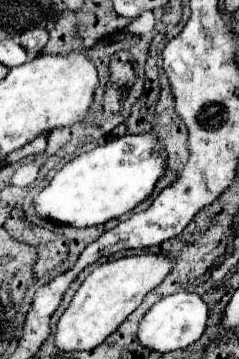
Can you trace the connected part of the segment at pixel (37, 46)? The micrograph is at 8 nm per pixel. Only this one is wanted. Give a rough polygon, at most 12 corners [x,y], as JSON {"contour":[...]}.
{"contour":[[43,27],[21,35],[29,59],[45,47],[49,35]]}

